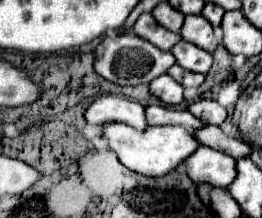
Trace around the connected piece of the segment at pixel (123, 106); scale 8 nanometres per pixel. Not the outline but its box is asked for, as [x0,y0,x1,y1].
[86,94,148,130]

